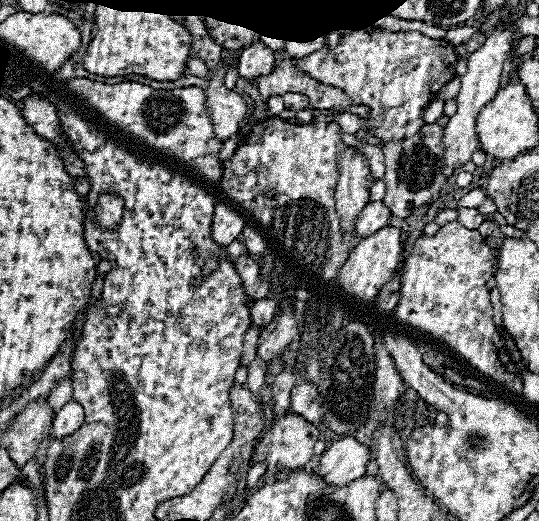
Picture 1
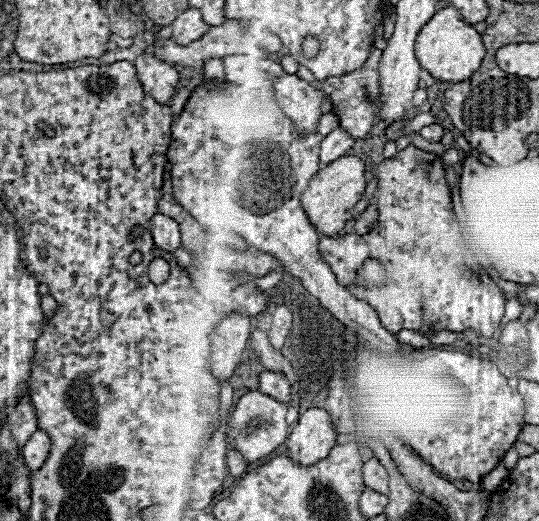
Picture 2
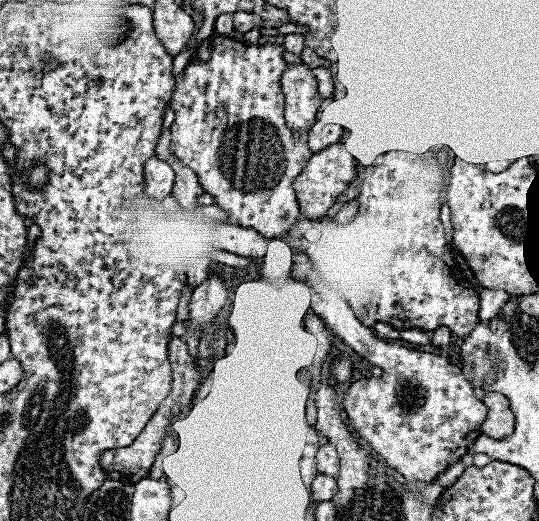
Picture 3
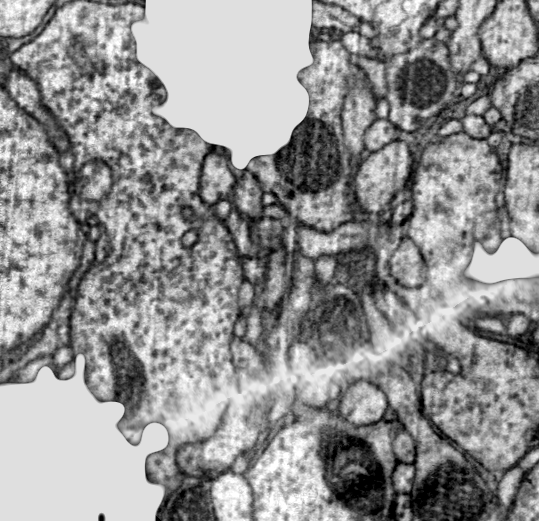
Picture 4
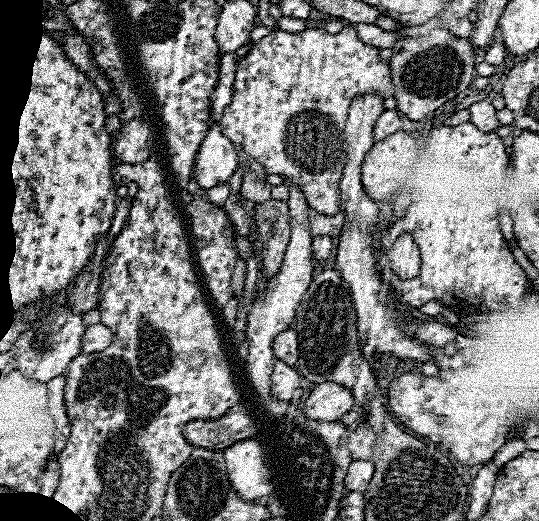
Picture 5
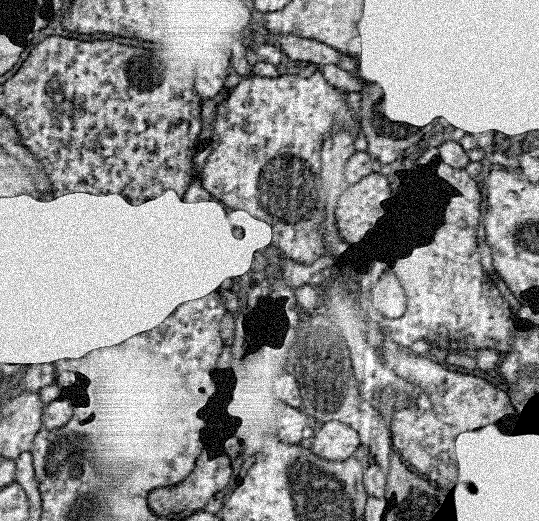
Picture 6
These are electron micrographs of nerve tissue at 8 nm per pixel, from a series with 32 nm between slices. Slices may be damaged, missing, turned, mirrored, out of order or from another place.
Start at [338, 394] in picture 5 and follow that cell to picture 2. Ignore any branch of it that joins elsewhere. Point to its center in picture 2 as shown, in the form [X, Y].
[311, 441]

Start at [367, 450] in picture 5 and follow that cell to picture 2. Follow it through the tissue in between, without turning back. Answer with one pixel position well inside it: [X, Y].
[377, 477]

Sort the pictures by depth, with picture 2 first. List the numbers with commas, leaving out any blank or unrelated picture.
2, 3, 1, 4, 6, 5

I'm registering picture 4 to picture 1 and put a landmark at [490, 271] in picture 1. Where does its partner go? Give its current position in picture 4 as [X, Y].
[498, 184]

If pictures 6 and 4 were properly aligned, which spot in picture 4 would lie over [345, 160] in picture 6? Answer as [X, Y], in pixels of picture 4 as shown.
[366, 128]

